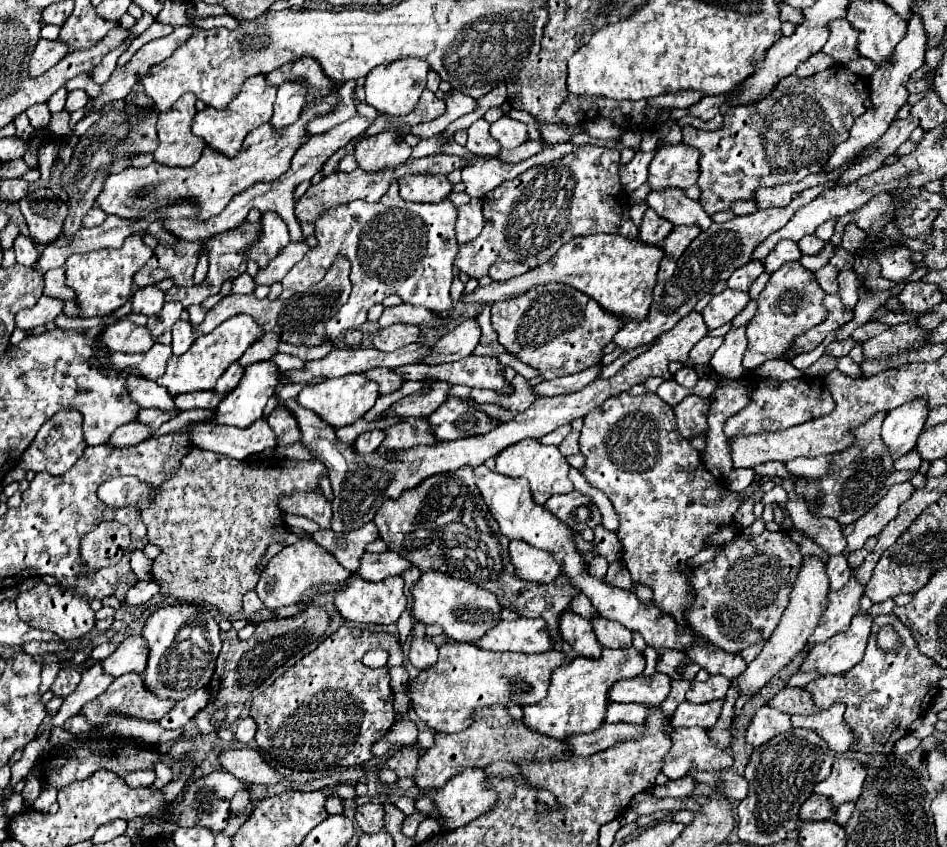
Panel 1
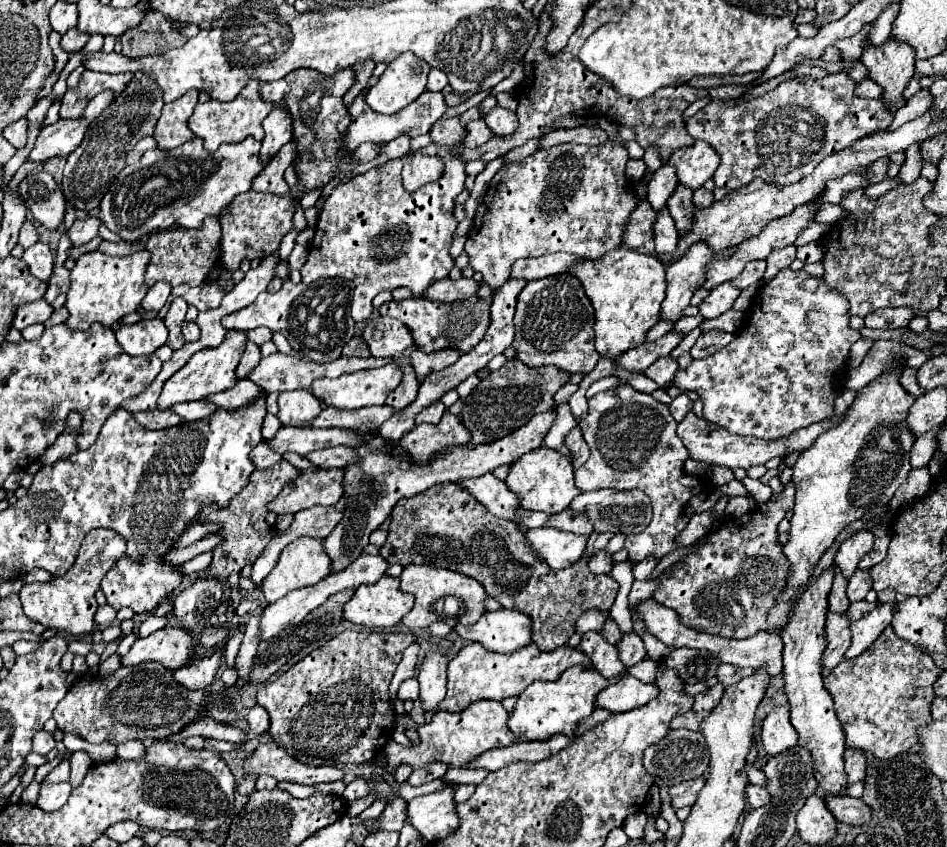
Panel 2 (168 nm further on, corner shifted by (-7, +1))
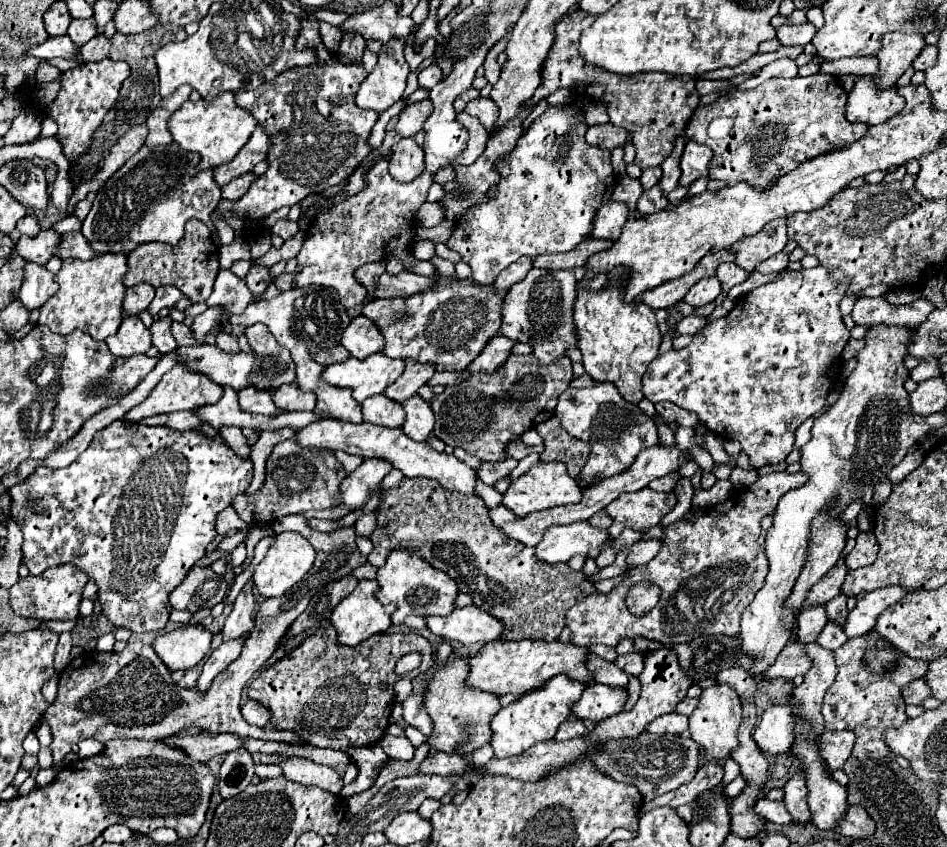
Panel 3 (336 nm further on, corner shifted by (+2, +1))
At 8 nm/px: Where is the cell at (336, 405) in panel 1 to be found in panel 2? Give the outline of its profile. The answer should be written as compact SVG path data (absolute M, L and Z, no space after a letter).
M388 363L378 369L364 369L364 371L342 375L338 379L318 379L312 385L312 393L324 405L330 405L330 407L336 407L342 411L352 411L352 409L362 409L368 405L384 405L388 393L392 393L396 389L400 379L402 379L402 373L398 369L398 363Z

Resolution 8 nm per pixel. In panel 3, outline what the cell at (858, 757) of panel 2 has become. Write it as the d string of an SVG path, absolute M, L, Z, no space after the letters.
M849 729L825 731L821 735L819 753L821 753L821 757L825 759L825 763L831 771L837 771L837 769L843 767L845 759L851 755L853 743L855 743L855 733L849 731Z

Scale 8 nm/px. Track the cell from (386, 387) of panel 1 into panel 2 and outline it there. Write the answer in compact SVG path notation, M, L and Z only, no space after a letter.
M404 371L404 379L402 379L402 383L390 393L388 405L394 405L394 409L400 411L400 409L408 407L408 405L414 401L416 393L418 393L418 379L416 379L416 373Z

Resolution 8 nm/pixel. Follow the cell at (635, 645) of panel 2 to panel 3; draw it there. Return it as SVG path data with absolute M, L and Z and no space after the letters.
M639 653L621 655L621 657L617 657L615 663L619 665L619 669L623 669L625 673L629 673L633 677L639 677L639 673L643 671L643 655L639 655Z

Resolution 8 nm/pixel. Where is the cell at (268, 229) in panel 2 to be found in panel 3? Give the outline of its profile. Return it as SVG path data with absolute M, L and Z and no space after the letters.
M303 19L299 31L301 33L295 37L297 39L297 49L313 49L315 57L317 57L317 61L313 65L287 69L285 73L277 75L273 81L261 85L261 89L237 91L235 93L235 103L241 109L249 111L259 121L259 125L265 129L265 133L271 139L271 147L267 151L267 163L269 163L267 171L251 183L249 191L241 199L221 201L219 207L217 207L217 215L225 209L231 209L241 219L245 219L249 233L255 233L261 227L261 221L271 211L277 211L283 205L295 205L303 197L307 197L309 193L323 193L327 187L339 185L373 151L369 147L367 139L369 139L369 133L371 133L373 125L377 123L379 113L365 111L365 109L359 109L355 105L355 93L359 89L359 83L367 77L365 69L361 65L355 65L355 63L345 65L345 63L339 61L339 57L335 53L327 51L325 45L321 43L317 21Z

